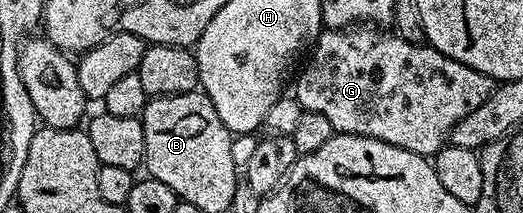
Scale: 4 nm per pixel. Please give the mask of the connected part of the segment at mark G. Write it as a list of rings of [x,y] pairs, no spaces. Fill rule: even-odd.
[[[348,27],[320,32],[313,42],[315,50],[307,66],[298,70],[299,78],[298,73],[294,78],[293,96],[303,110],[325,115],[335,133],[381,139],[393,143],[393,147],[430,158],[443,148],[451,128],[489,99],[493,82],[489,75],[481,75],[481,71],[473,71],[473,67],[449,59],[449,55],[431,45],[406,41],[388,33],[379,27]]]

